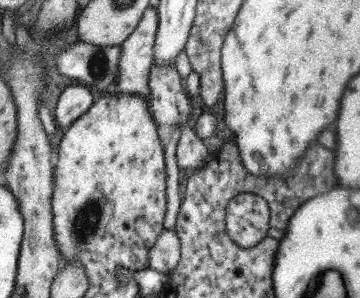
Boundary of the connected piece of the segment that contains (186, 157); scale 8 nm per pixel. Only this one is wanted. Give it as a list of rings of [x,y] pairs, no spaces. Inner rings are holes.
[[[188,125],[182,126],[175,147],[177,168],[189,171],[194,166],[204,165],[208,155],[206,146],[196,133]]]

